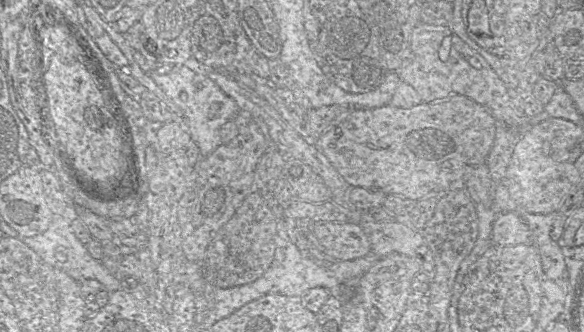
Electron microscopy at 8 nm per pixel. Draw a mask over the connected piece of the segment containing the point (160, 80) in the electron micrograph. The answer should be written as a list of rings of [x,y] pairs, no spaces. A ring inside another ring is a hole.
[[[184,64],[175,65],[168,74],[157,74],[153,70],[150,74],[159,88],[184,113],[184,128],[190,133],[192,140],[199,146],[202,157],[210,155],[222,144],[220,128],[228,121],[234,120],[239,112],[237,103],[226,95],[220,87],[207,76],[194,72]],[[214,103],[220,104],[219,114],[209,118],[210,108]]]

